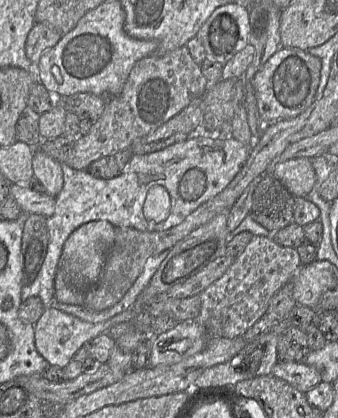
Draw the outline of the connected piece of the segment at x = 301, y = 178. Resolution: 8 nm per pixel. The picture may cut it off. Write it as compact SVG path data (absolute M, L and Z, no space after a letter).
M306 157L279 162L275 167L274 175L296 197L305 198L316 182L311 160Z

